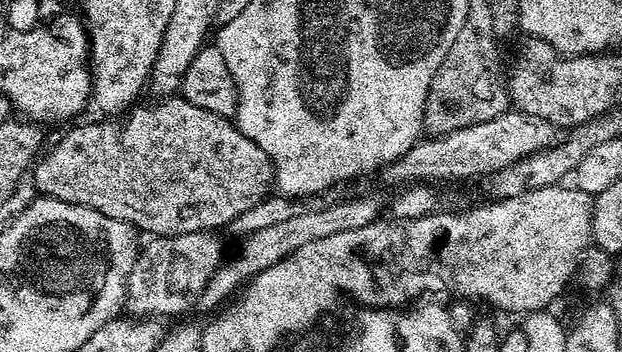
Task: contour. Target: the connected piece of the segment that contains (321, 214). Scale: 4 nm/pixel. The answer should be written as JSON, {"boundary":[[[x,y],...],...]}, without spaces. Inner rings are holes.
{"boundary":[[[353,196],[350,200],[331,204],[327,208],[313,208],[310,212],[309,209],[303,210],[291,218],[286,218],[283,222],[278,222],[276,226],[266,226],[263,230],[255,230],[238,243],[241,245],[238,246],[237,253],[230,260],[228,257],[215,270],[211,282],[203,286],[203,292],[199,294],[196,307],[212,313],[250,280],[254,280],[260,272],[286,260],[295,250],[299,250],[299,246],[319,242],[319,238],[327,238],[331,234],[343,234],[343,230],[355,230],[359,226],[367,226],[381,215],[379,197]]]}

